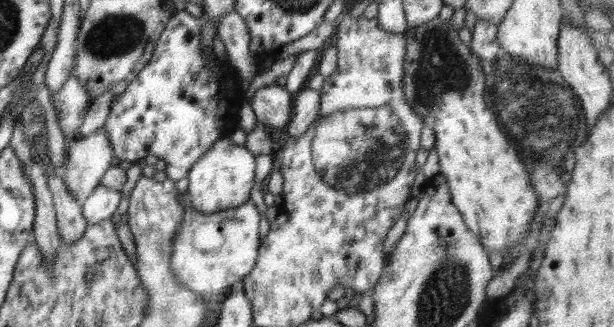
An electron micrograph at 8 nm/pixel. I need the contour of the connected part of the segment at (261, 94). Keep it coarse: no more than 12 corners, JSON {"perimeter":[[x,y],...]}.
{"perimeter":[[283,86],[258,89],[250,101],[257,121],[281,129],[294,111]]}

